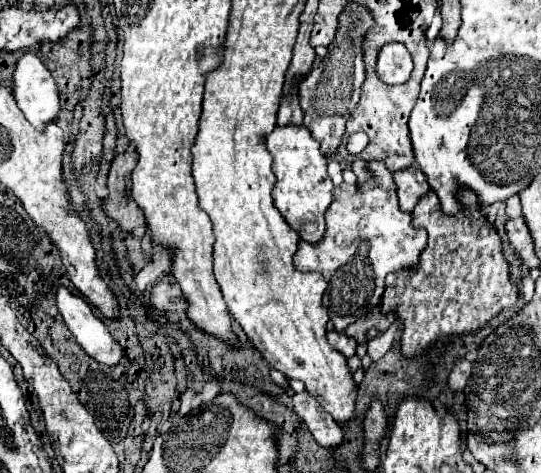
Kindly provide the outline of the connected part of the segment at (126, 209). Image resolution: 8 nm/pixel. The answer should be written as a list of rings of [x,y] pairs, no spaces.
[[[134,151],[120,153],[112,159],[108,173],[108,197],[102,201],[104,215],[114,219],[126,233],[138,225],[144,225],[144,215],[140,207],[130,199],[128,191],[128,177],[130,171],[136,167],[136,161],[138,155]]]

